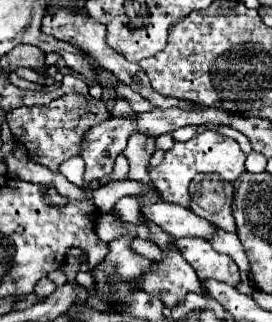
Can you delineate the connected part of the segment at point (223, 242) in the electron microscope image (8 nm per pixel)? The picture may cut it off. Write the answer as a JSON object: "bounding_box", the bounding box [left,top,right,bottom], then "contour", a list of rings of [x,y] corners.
{"bounding_box":[209,229,252,285],"contour":[[[217,229],[217,235],[213,235],[213,239],[209,239],[209,243],[219,253],[229,253],[233,257],[233,261],[237,263],[241,281],[252,285],[249,260],[245,257],[245,251],[243,251],[243,245],[241,245],[237,233],[227,233],[223,229]]]}

